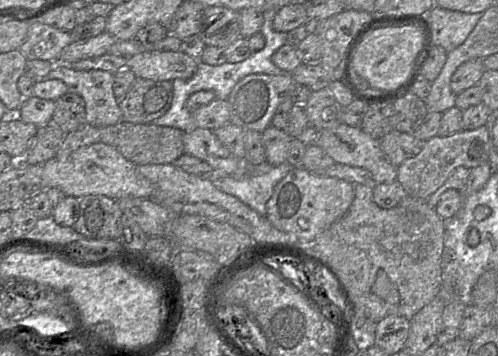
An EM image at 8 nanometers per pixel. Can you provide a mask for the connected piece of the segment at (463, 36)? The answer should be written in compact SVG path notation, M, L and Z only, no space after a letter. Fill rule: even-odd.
M435 5L426 14L434 45L451 52L467 39L482 15L451 11Z

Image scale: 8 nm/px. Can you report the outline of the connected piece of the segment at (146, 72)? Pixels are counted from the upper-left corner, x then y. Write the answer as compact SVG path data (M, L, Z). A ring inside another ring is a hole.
M146 50L127 59L129 68L136 78L152 80L190 79L197 71L198 59L182 50Z

